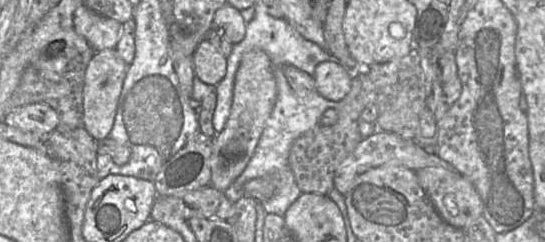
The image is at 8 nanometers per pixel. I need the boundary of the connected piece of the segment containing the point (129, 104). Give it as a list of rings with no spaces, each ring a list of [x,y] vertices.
[[[150,17],[140,20],[140,26],[135,23],[135,57],[129,64],[124,79],[122,91],[119,97],[113,128],[109,137],[118,144],[131,150],[129,161],[123,165],[117,165],[112,158],[104,154],[102,162],[106,164],[106,172],[102,177],[108,175],[133,176],[153,182],[164,164],[181,150],[185,144],[200,132],[198,121],[198,103],[194,103],[192,97],[186,95],[179,82],[172,58],[168,22],[165,17]]]

